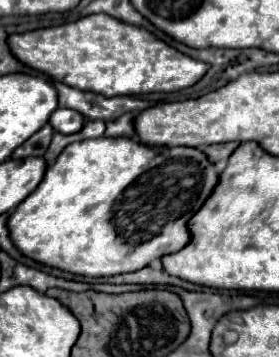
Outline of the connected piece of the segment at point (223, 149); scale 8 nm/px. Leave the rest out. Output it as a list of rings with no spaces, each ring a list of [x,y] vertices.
[[[227,142],[227,144],[217,144],[217,146],[207,146],[207,148],[203,148],[203,152],[209,156],[211,162],[225,164],[237,146],[239,146],[237,142]]]

